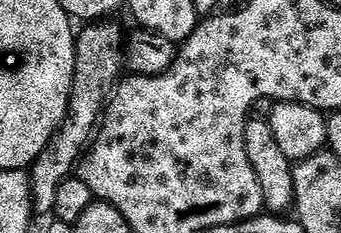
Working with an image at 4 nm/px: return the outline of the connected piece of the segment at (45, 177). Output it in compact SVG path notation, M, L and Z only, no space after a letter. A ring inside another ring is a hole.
M104 19L92 22L78 32L74 86L71 88L67 118L31 167L32 202L38 214L54 211L57 190L61 183L74 174L102 120L109 94L114 92L122 78L122 69L125 69L125 32L115 23L117 22Z

